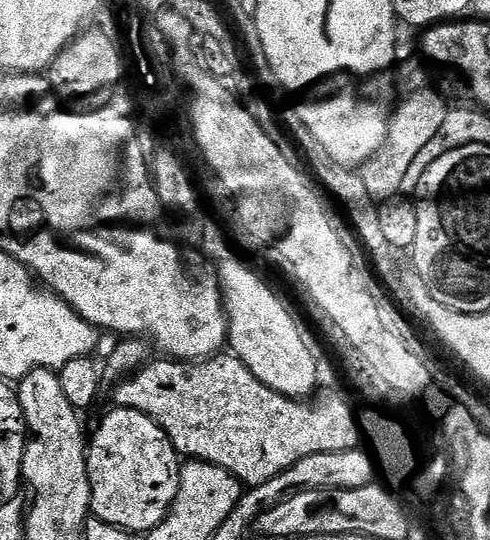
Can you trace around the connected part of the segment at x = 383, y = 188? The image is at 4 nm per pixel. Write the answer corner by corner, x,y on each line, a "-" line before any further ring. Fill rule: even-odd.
410,23
398,24
394,61
396,91
397,94
398,91
402,94
402,100
399,103
397,100
393,108
384,145
360,168
364,185
368,185
368,193
375,201
392,199
399,194
404,176
408,174
408,169
412,169
412,161
416,161
420,149
424,149
424,145
428,145
432,137
436,137
436,132
440,129
448,110
448,104
438,96
437,89
430,84
430,75
426,72
427,64
420,58
420,51
416,46
416,28

